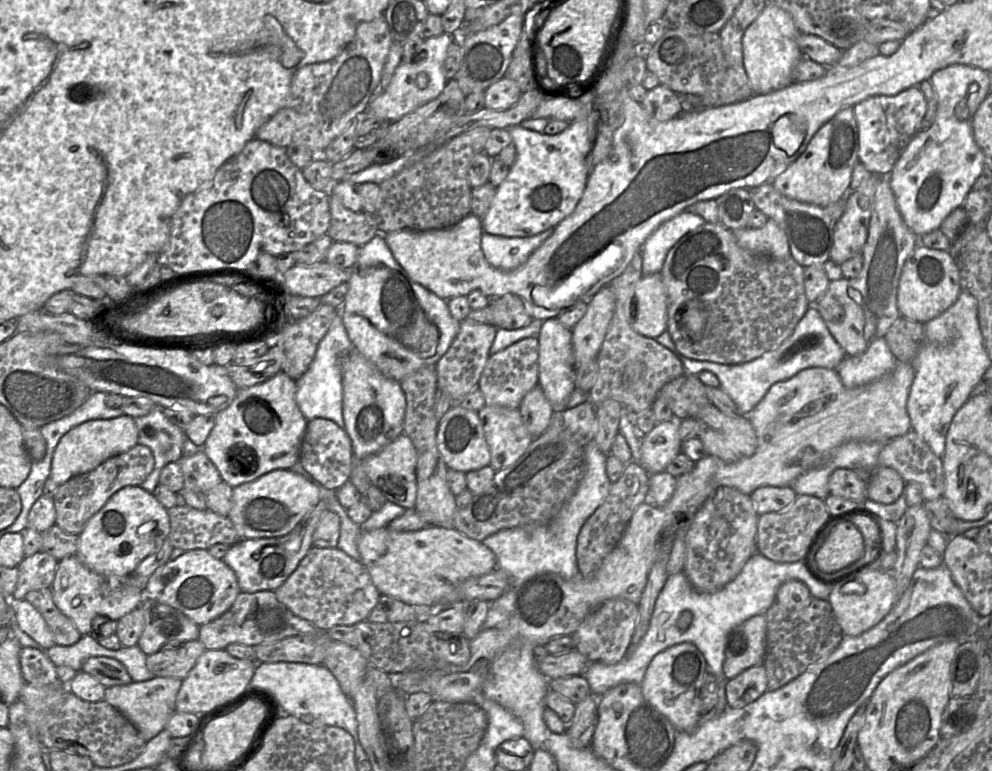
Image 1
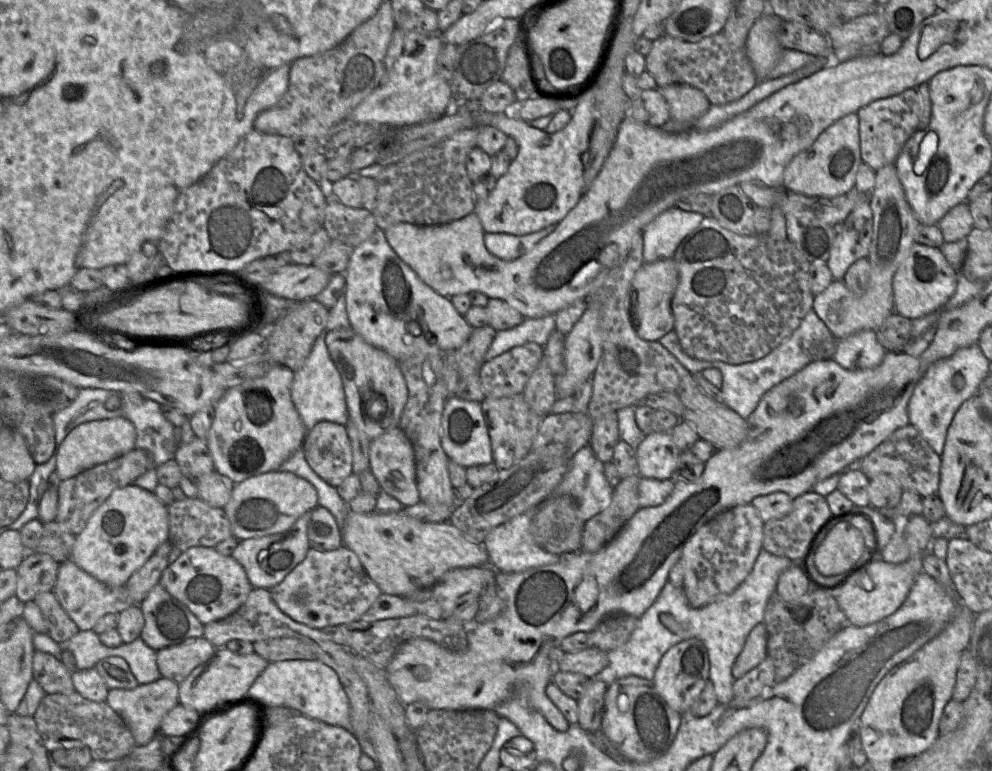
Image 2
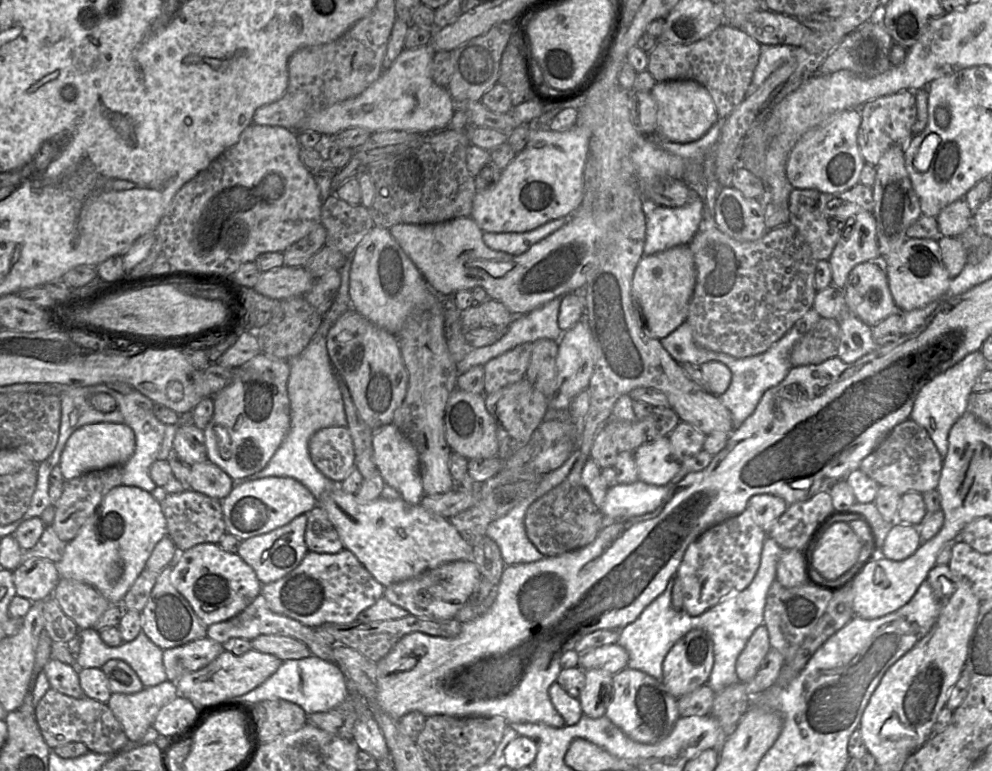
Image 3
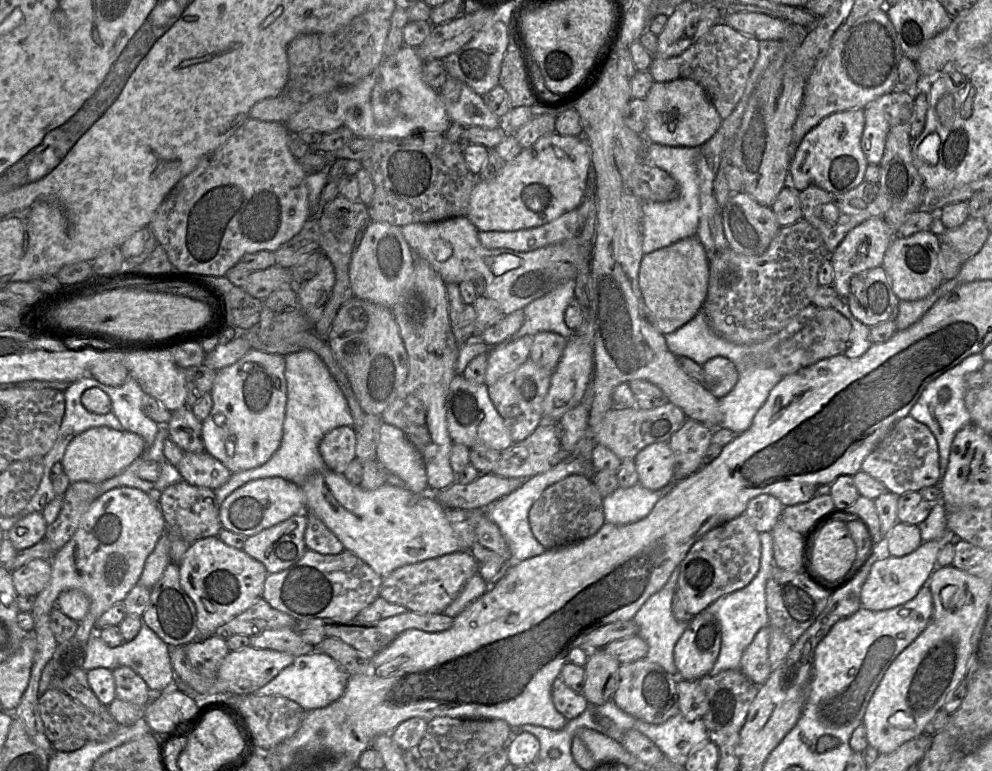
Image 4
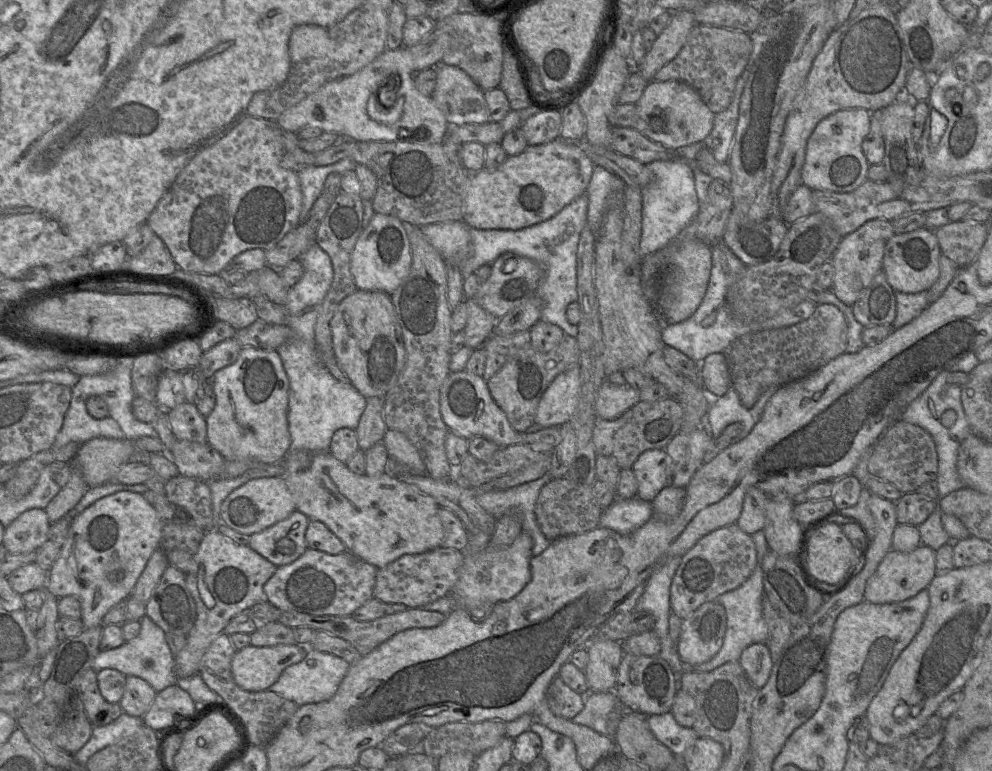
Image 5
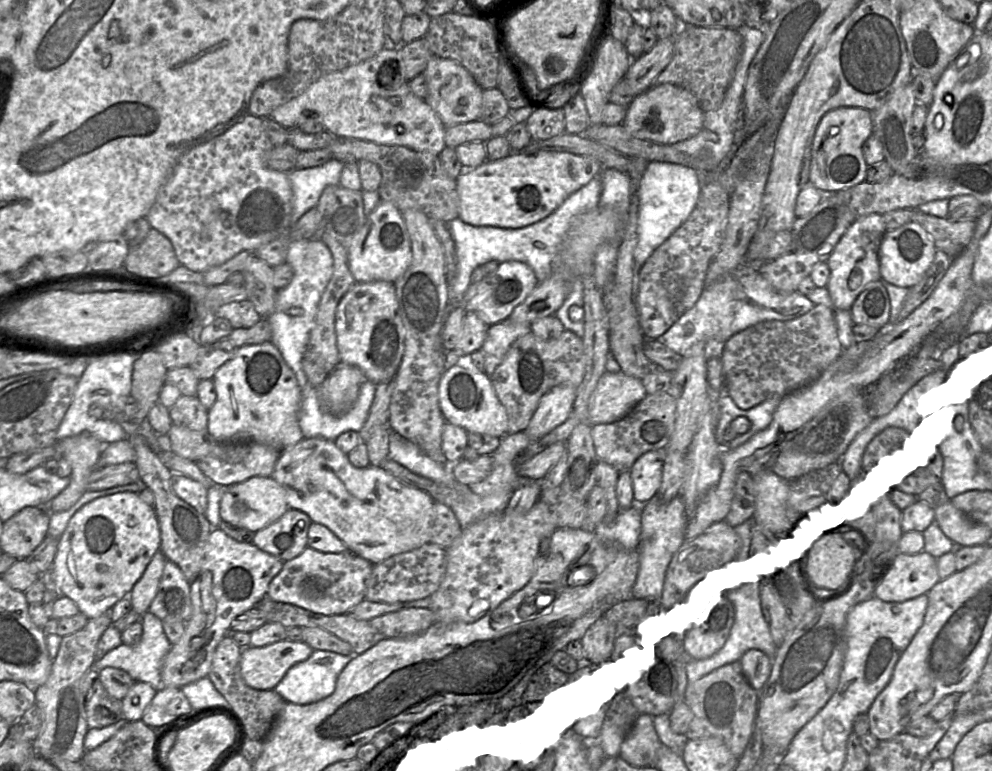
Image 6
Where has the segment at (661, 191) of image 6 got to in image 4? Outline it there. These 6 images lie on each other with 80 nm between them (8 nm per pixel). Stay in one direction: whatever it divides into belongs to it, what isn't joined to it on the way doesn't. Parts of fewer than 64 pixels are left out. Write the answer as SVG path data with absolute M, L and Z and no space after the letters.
M646 141L646 161L672 176L679 185L678 198L667 202L643 201L642 251L649 254L679 240L696 236L699 223L700 200L697 159L700 147L667 146Z

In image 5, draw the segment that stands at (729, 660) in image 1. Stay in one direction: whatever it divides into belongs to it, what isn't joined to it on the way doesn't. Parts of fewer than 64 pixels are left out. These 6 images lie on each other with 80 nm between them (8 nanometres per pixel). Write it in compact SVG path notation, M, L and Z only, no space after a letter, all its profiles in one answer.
M756 643L745 648L739 663L756 688L760 689L767 683L773 668L773 660L767 644Z

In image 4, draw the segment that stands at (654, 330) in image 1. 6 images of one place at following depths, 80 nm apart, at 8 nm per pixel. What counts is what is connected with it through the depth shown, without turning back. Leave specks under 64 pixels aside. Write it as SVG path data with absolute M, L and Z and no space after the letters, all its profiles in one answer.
M696 236L679 240L667 247L663 247L649 254L643 255L638 274L638 282L642 296L642 301L644 303L645 314L648 314L650 316L650 322L663 335L674 332L675 330L689 322L702 309L707 294L708 281L709 281L709 265L707 252Z

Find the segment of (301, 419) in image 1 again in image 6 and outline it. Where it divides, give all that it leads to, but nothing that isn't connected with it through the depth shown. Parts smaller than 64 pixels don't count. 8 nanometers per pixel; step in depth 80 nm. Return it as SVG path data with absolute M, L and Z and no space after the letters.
M272 342L237 348L234 356L214 374L216 402L208 410L208 433L218 443L249 441L283 452L304 439L298 423L301 391L293 371Z

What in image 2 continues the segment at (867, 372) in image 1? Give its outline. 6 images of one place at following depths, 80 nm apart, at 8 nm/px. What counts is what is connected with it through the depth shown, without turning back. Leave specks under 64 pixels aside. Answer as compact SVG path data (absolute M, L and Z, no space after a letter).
M863 330L837 340L832 359L847 370L871 369L881 364L886 352L874 330Z

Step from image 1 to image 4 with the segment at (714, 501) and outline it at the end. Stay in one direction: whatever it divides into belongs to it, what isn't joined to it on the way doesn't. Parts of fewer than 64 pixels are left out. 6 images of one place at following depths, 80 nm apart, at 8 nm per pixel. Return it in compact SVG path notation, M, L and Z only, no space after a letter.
M742 514L699 538L678 566L676 595L684 610L695 616L718 598L747 586L760 567L759 533Z

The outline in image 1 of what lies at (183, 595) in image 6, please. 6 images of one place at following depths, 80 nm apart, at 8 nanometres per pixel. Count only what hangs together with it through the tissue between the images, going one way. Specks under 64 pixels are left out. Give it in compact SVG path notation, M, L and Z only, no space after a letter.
M151 598L140 605L145 628L138 646L148 656L164 648L176 648L199 638L199 625L181 611Z

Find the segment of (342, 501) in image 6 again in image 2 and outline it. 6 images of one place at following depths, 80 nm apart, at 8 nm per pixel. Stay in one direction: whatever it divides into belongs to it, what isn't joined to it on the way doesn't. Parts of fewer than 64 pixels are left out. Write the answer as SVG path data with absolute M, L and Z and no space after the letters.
M404 509L397 513L356 513L348 510L341 531L343 545L357 555L366 573L383 594L407 597L435 585L451 569L487 566L490 562L483 545L469 540L449 521L422 521L404 513Z

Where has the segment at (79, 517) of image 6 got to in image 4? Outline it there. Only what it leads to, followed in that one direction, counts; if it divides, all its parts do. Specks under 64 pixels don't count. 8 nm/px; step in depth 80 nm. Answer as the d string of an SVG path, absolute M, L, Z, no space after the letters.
M124 486L103 493L83 515L71 539L51 559L50 580L36 596L31 611L35 624L40 616L49 615L62 591L79 589L89 597L90 608L84 619L78 623L74 637L81 642L87 642L90 635L96 632L95 624L99 617L114 604L124 601L130 590L139 582L147 557L165 533L166 522L159 502L152 500L147 492Z

